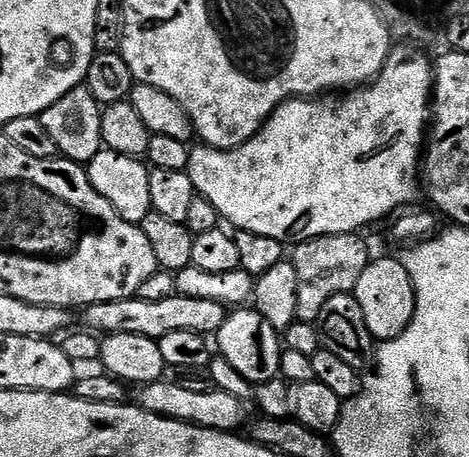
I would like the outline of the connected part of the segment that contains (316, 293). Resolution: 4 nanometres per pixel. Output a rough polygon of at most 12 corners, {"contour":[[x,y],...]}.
{"contour":[[357,232],[292,247],[297,321],[353,293],[371,261]]}

